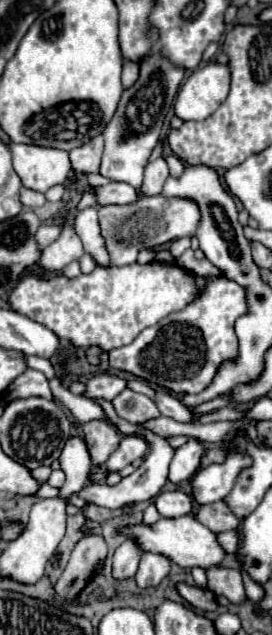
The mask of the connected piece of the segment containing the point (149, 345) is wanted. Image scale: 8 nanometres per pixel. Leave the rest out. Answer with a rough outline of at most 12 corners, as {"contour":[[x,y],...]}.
{"contour":[[243,286],[195,302],[111,350],[111,368],[199,394],[235,362]]}

